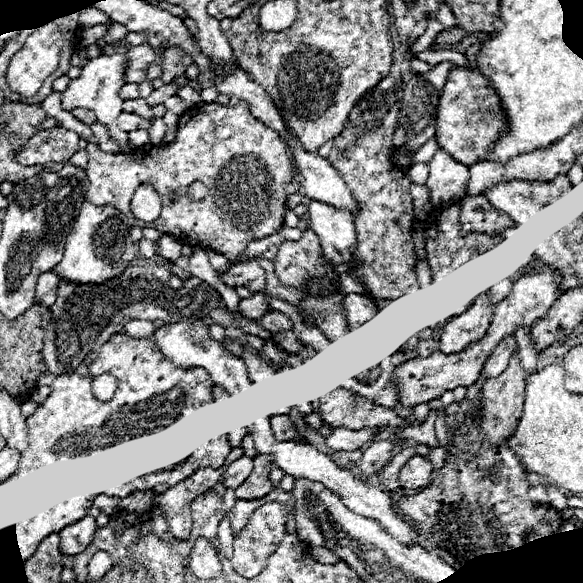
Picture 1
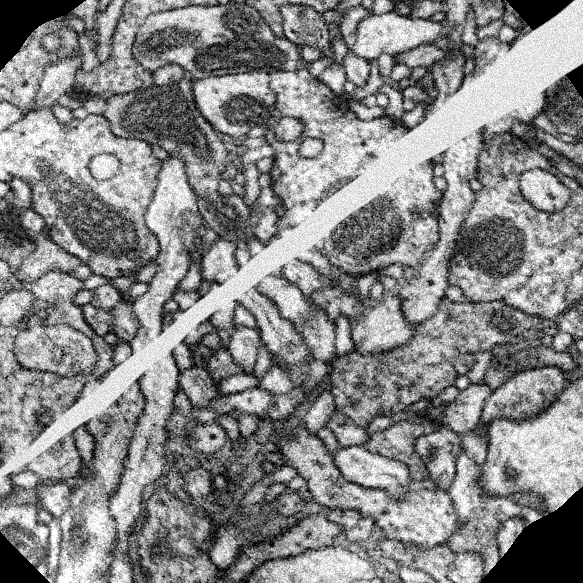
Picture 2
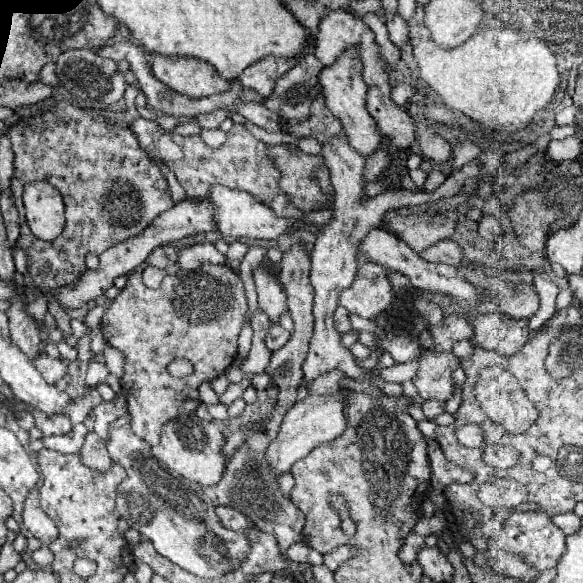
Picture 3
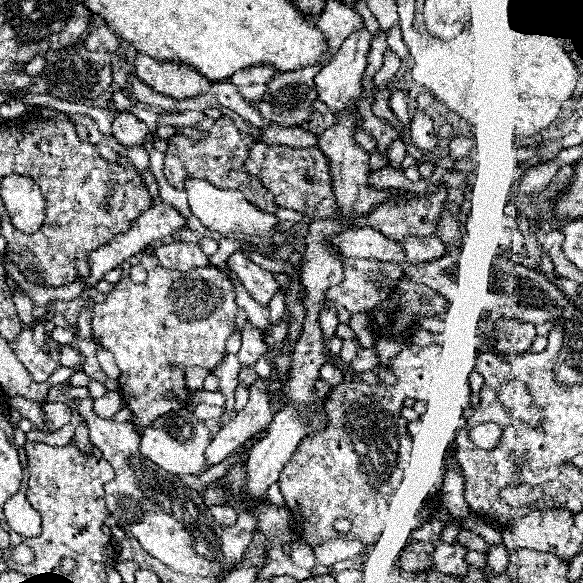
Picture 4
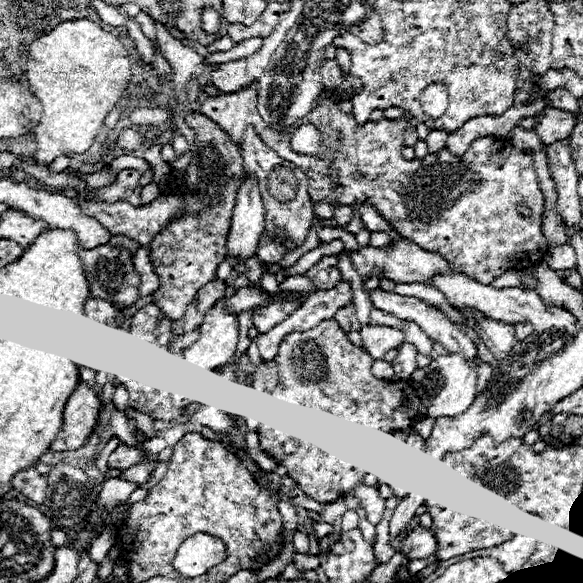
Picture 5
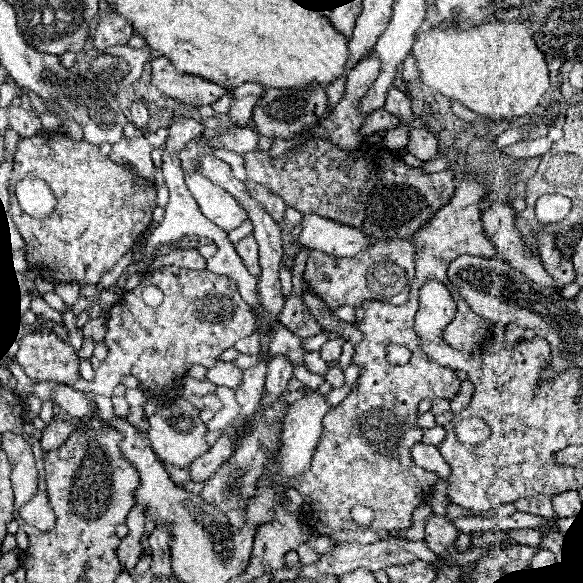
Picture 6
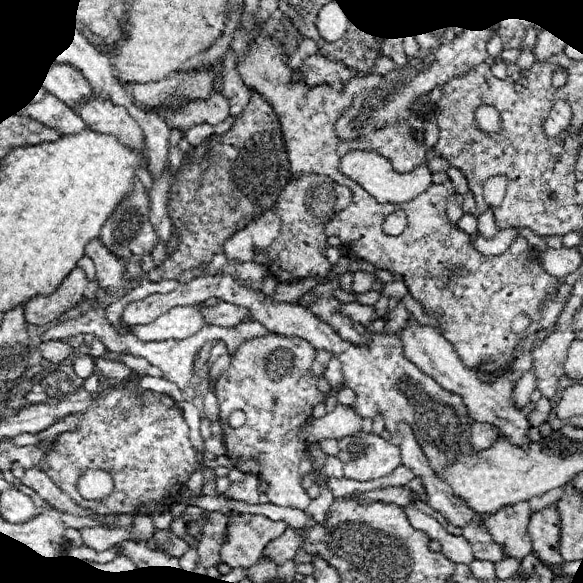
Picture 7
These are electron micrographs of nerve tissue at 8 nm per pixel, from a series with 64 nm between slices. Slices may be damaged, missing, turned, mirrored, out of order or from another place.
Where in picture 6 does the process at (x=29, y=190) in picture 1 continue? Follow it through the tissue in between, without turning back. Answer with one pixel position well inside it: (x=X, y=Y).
(x=206, y=552)

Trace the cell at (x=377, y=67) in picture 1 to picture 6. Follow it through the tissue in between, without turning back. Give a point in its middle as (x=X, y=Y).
(x=106, y=226)

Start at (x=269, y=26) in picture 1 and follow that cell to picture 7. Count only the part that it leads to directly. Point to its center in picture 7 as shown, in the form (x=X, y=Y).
(x=90, y=485)

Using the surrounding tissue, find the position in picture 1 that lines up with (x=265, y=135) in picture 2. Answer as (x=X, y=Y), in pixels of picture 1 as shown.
(x=142, y=226)

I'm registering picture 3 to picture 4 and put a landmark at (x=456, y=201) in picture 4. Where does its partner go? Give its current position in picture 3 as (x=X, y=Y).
(x=467, y=203)

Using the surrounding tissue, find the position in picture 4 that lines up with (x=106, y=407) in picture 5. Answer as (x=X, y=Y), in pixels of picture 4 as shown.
(x=181, y=109)

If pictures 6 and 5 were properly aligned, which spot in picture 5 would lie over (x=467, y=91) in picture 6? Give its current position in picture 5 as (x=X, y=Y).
(x=95, y=103)

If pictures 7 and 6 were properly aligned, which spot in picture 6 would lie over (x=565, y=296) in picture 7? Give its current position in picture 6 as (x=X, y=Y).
(x=406, y=540)

